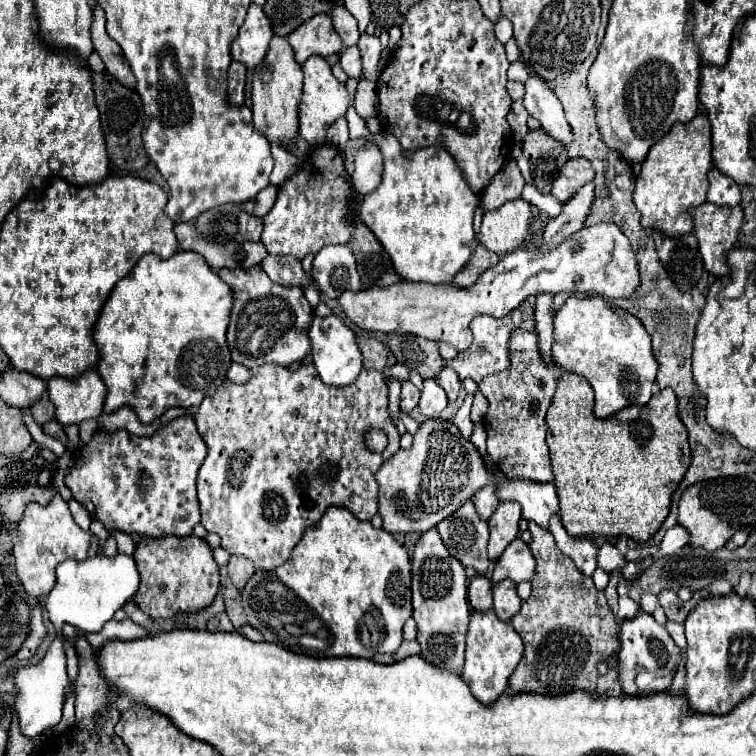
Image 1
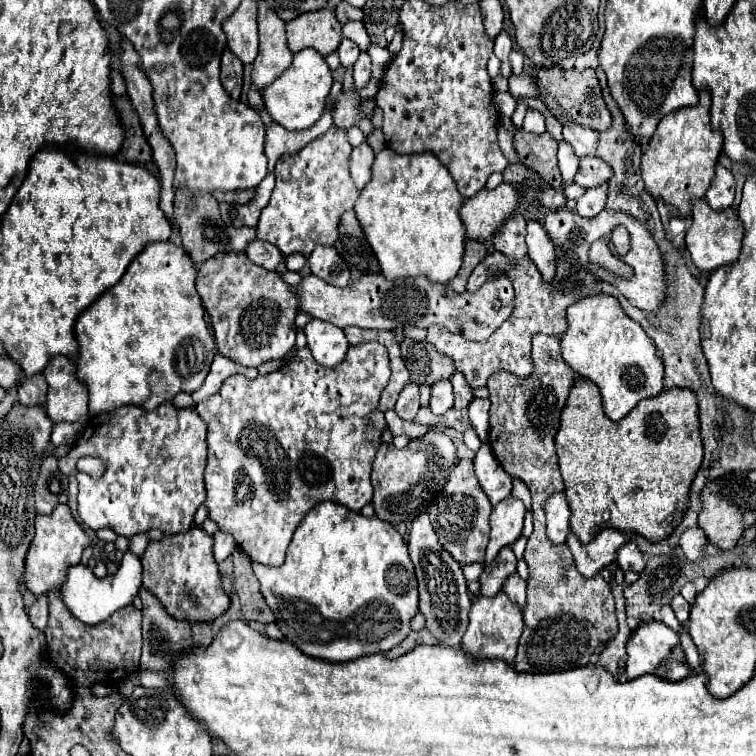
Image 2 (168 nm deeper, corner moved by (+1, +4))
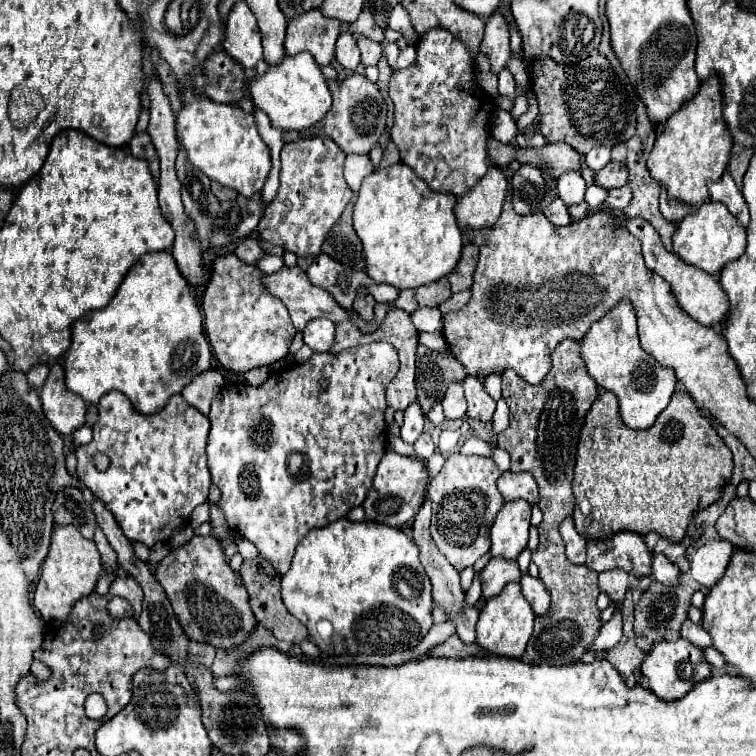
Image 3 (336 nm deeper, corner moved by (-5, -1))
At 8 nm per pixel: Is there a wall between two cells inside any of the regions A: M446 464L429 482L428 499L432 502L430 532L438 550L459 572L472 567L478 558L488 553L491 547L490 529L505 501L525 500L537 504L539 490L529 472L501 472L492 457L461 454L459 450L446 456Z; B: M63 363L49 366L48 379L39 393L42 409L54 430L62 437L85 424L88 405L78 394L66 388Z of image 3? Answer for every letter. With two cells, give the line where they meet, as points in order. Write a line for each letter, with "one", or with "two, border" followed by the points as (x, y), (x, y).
A: two, border (503, 473), (495, 483), (504, 501)
B: one

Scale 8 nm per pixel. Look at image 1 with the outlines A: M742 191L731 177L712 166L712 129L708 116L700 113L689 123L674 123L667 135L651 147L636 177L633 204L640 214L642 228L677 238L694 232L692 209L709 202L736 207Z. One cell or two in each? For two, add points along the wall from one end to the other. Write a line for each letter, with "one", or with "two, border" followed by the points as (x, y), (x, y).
A: two, border (711, 165), (707, 174), (706, 201)

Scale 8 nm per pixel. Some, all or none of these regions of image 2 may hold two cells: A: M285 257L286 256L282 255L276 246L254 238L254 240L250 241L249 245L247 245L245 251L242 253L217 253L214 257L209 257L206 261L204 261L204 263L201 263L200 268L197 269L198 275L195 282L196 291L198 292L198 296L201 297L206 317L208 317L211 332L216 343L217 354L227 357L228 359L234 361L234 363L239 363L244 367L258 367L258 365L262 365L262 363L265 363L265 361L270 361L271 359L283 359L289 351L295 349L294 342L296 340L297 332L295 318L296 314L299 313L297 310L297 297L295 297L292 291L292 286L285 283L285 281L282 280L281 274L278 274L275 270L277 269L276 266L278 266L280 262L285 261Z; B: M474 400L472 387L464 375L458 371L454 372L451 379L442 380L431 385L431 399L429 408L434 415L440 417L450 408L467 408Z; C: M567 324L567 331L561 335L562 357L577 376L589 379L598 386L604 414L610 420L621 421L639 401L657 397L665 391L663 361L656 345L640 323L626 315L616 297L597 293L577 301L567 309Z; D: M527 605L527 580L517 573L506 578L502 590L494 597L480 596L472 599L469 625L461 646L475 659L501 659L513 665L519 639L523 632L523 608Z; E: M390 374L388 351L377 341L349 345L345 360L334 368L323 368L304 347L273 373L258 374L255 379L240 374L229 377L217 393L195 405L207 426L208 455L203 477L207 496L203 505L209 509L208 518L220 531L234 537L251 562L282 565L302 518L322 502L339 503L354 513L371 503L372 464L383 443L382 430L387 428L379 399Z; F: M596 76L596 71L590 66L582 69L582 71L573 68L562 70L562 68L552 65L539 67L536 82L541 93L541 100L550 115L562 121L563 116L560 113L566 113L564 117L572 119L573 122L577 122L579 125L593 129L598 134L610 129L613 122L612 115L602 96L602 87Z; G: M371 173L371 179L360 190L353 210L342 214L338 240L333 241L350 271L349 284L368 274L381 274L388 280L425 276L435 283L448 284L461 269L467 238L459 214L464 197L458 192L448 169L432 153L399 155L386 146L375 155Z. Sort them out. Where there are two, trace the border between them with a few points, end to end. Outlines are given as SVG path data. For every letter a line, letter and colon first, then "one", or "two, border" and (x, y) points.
A: two, border (242, 252), (256, 264), (266, 269), (274, 270)
B: two, border (449, 379), (453, 394), (453, 406)
C: one
D: two, border (501, 591), (512, 601), (522, 608)
E: one
F: one
G: two, border (353, 209), (353, 213), (363, 232), (363, 237), (369, 244), (381, 273)

